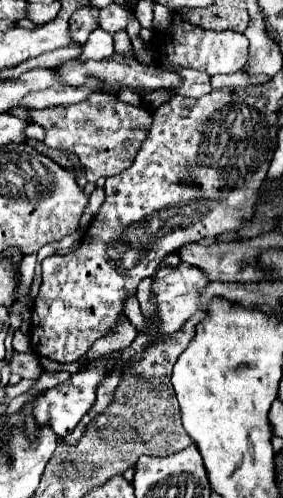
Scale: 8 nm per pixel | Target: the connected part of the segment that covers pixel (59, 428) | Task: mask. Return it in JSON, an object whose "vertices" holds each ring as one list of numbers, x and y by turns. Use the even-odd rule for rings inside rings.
{"vertices":[[95,359,91,361,91,369,85,369,85,371,79,371,79,373,73,373,65,383,53,387,53,389,47,389,41,399,37,399,37,407,33,409,35,413,35,421,37,425,47,425,51,427,59,437,65,437,67,433,71,433,75,429,75,425,81,421,81,417,91,409,91,405,95,403,95,389,97,385,107,377,105,373,105,367,103,367,103,361,101,359]]}

